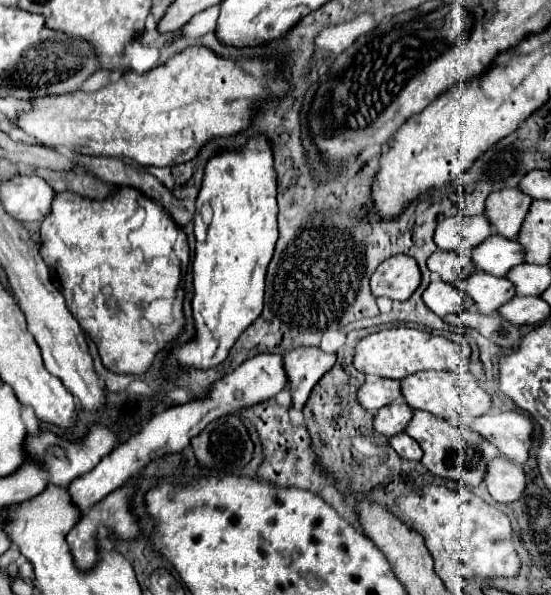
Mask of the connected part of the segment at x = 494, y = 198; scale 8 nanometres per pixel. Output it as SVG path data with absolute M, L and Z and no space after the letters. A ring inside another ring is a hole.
M517 187L501 189L487 197L485 215L491 225L495 225L495 231L499 235L507 239L517 239L531 203L533 199L529 195L523 195L523 191Z

